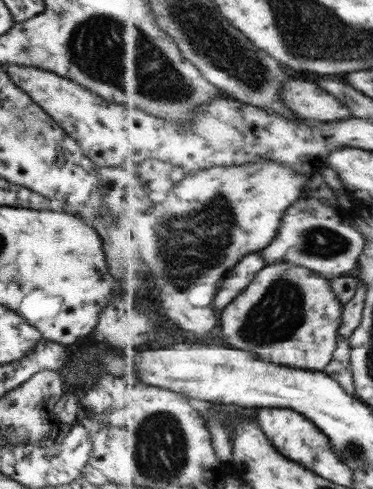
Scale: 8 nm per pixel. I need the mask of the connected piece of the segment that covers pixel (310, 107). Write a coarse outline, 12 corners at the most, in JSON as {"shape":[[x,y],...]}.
{"shape":[[305,80],[285,84],[285,106],[302,120],[350,119],[337,96]]}

